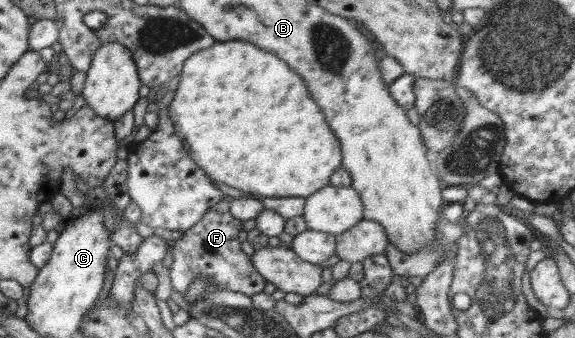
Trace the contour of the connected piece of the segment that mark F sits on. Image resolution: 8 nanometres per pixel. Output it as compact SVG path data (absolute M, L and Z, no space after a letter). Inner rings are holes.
M221 200L210 207L193 227L182 232L171 251L173 263L168 269L173 289L181 295L187 293L191 283L203 275L209 279L209 291L235 291L252 297L263 292L267 281L252 265L251 258L242 251L239 233L243 229L243 220L231 215L230 203Z

